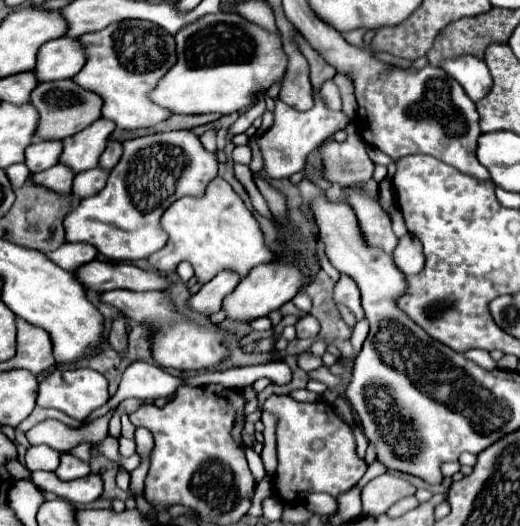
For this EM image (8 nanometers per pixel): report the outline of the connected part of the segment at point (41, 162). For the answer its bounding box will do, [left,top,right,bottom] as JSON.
[25,141,61,173]

